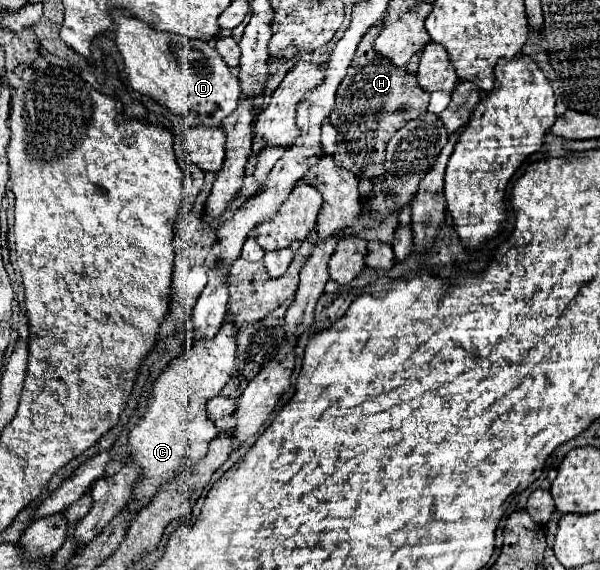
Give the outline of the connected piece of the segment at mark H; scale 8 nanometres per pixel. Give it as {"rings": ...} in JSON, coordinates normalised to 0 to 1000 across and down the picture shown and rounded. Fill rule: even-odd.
{"rings":[[[630,44],[617,47],[617,54],[610,54],[603,72],[597,75],[593,96],[580,118],[580,132],[570,139],[560,160],[560,181],[553,188],[553,198],[547,202],[550,216],[563,233],[557,268],[560,286],[570,296],[587,300],[597,314],[613,318],[637,311],[643,304],[640,268],[647,247],[670,223],[670,216],[703,205],[717,177],[717,167],[703,160],[703,153],[697,149],[693,128],[683,128],[677,118],[660,118],[657,111],[627,93],[623,68],[630,58]],[[673,191],[677,202],[667,202],[663,195]]]}

